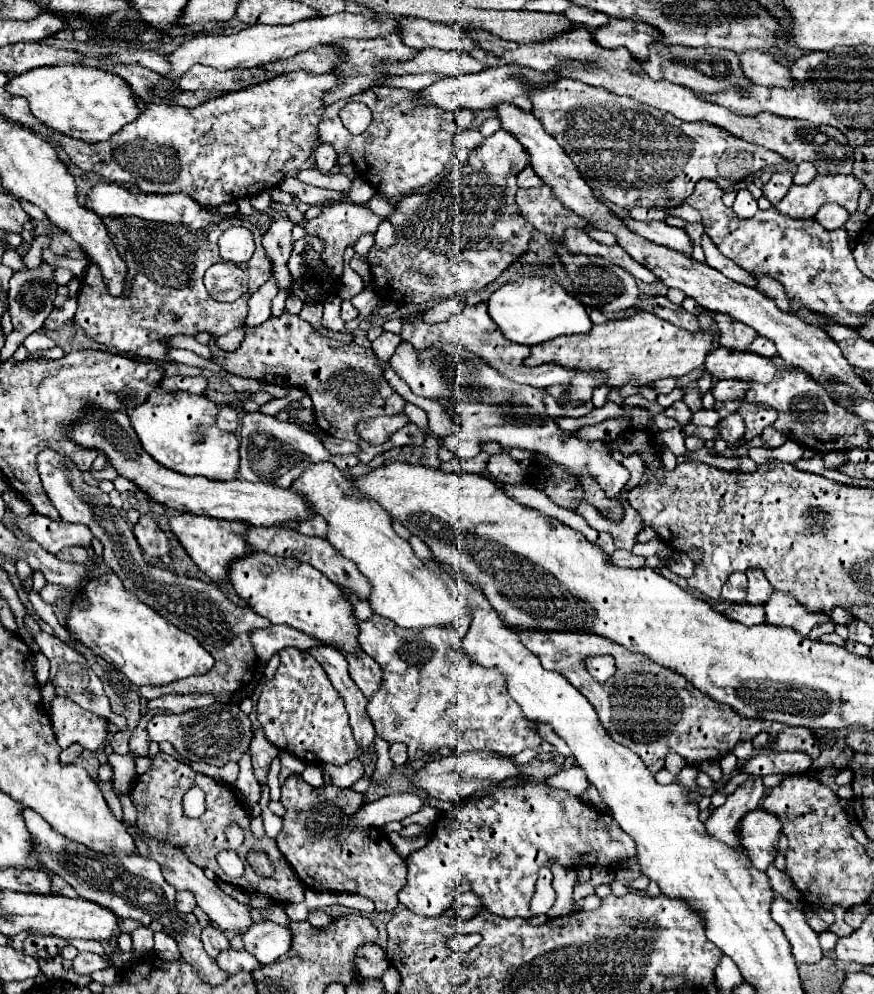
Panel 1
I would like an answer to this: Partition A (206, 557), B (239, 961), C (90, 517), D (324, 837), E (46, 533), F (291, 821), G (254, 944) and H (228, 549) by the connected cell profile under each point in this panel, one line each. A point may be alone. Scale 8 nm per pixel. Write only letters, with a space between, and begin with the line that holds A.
A H
B
C
D F
E
G

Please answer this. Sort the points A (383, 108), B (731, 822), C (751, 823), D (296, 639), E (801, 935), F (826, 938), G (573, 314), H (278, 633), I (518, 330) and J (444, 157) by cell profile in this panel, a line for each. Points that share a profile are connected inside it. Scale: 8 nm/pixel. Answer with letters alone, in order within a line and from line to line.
A J
B
C
D H
E
F
G I

